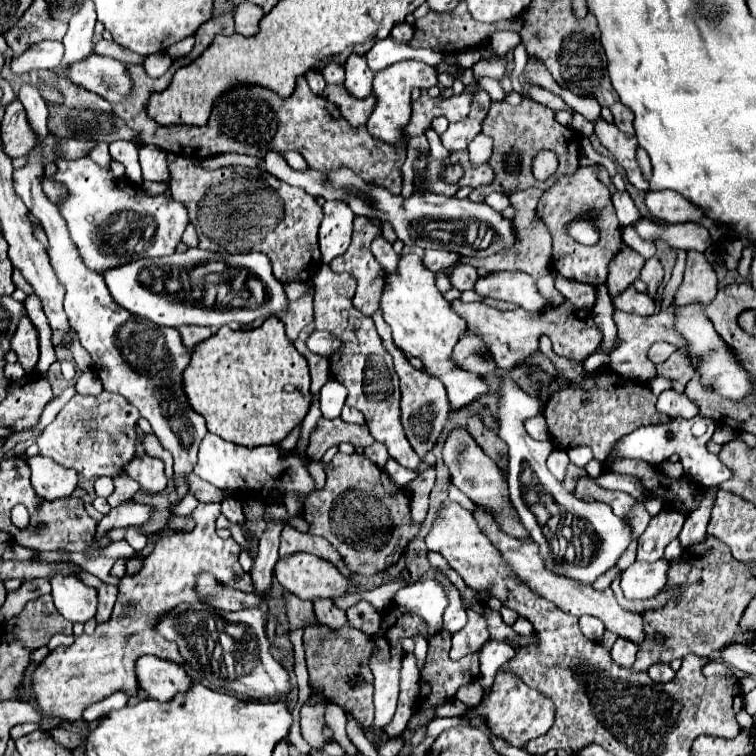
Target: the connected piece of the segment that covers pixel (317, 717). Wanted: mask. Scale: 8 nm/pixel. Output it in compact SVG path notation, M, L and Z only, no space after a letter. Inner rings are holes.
M325 701L319 703L317 707L305 703L301 709L301 733L313 749L321 749L325 743L331 741L329 737L323 735L323 725L325 725L323 709L325 709Z

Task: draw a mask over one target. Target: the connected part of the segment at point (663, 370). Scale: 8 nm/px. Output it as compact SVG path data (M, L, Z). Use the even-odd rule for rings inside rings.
M675 351L667 361L657 365L657 377L669 377L673 381L687 385L689 379L693 377L691 361L687 361L687 357L683 357L683 353Z

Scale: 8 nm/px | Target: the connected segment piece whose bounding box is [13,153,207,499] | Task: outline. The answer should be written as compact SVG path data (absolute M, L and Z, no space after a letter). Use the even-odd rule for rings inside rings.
M33 153L25 167L15 169L13 183L17 195L39 219L43 231L47 233L49 239L47 255L51 259L51 267L57 279L67 289L65 313L69 325L71 329L77 331L81 345L89 351L93 359L93 371L99 375L103 389L109 393L119 393L131 405L135 405L141 417L145 417L151 423L159 443L173 455L175 459L173 483L177 497L183 499L189 491L187 477L195 467L199 443L207 435L205 419L189 405L189 399L183 391L183 369L189 365L191 353L183 345L177 329L161 327L147 319L135 317L113 301L101 273L87 269L87 265L79 257L79 251L71 243L59 207L53 205L41 189L41 175L43 175L41 153Z

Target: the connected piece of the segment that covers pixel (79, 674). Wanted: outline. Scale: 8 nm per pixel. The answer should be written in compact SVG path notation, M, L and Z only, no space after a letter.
M199 503L195 511L191 514L192 519L195 522L195 527L191 533L187 535L169 535L165 539L161 539L153 553L149 557L143 559L143 569L141 573L133 575L133 577L123 577L117 585L119 589L119 595L117 595L117 603L115 603L115 609L113 609L113 615L107 623L101 623L97 625L95 633L93 635L81 635L75 639L75 643L71 647L57 647L53 649L39 665L37 669L33 671L31 675L31 689L33 689L33 695L37 699L37 707L41 709L41 713L45 717L55 717L55 719L61 719L61 721L79 721L83 711L91 705L91 703L97 703L105 697L109 697L111 693L115 691L125 691L129 695L135 695L137 693L137 677L135 677L135 659L141 657L141 655L155 655L155 657L161 657L161 659L169 659L169 661L175 661L175 663L183 663L183 659L179 657L179 651L177 651L177 645L165 641L163 637L159 637L151 625L163 615L167 613L167 609L173 609L175 605L179 605L181 601L187 601L187 603L195 603L199 601L199 597L195 595L193 587L195 587L195 575L199 571L211 571L215 575L217 581L221 581L223 585L229 585L229 587L235 587L235 589L241 589L241 591L247 591L247 593L253 593L253 583L251 583L251 577L249 573L245 573L239 565L239 543L229 537L229 539L221 539L217 533L215 533L215 519L219 517L221 513L221 503Z

